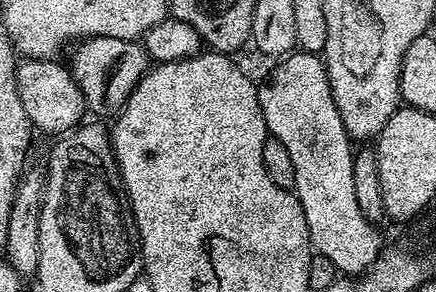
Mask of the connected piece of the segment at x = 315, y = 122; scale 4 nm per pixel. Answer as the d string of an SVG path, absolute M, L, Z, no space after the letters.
M294 52L281 59L275 66L278 67L271 72L270 83L267 86L258 86L258 99L267 131L277 142L284 144L292 156L296 172L293 189L306 213L310 245L317 253L328 256L328 260L332 260L335 268L343 275L361 276L378 259L384 242L378 239L378 234L374 231L375 223L367 218L356 198L356 185L353 180L356 147L354 148L355 143L338 111L330 87L330 78L326 74L325 61L316 54Z

